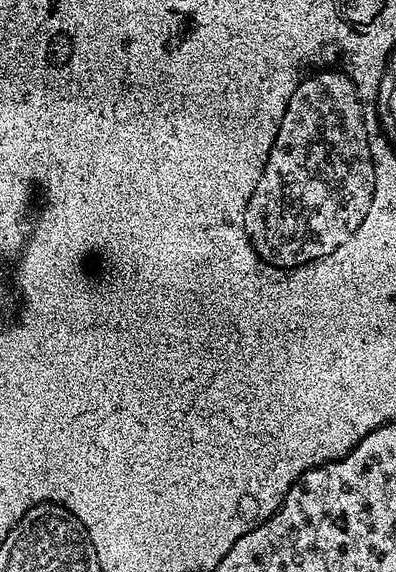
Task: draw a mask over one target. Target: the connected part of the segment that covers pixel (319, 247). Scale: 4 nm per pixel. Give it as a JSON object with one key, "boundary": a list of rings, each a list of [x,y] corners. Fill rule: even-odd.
{"boundary":[[[317,71],[321,72],[314,76],[306,75],[297,85],[293,104],[289,104],[289,112],[285,112],[285,124],[281,124],[281,136],[277,136],[277,172],[281,172],[281,184],[289,184],[289,196],[301,196],[301,200],[297,200],[297,204],[301,204],[301,216],[293,216],[293,220],[317,220],[317,228],[305,228],[305,232],[297,232],[297,236],[281,240],[281,252],[285,252],[285,256],[277,256],[277,260],[309,260],[309,256],[317,256],[317,252],[329,252],[329,248],[337,248],[345,236],[351,238],[351,234],[363,226],[363,218],[367,218],[373,197],[375,183],[373,176],[369,176],[369,164],[365,164],[365,148],[370,140],[365,133],[364,111],[301,112],[303,96],[354,96],[357,93],[353,79],[344,72]]]}

